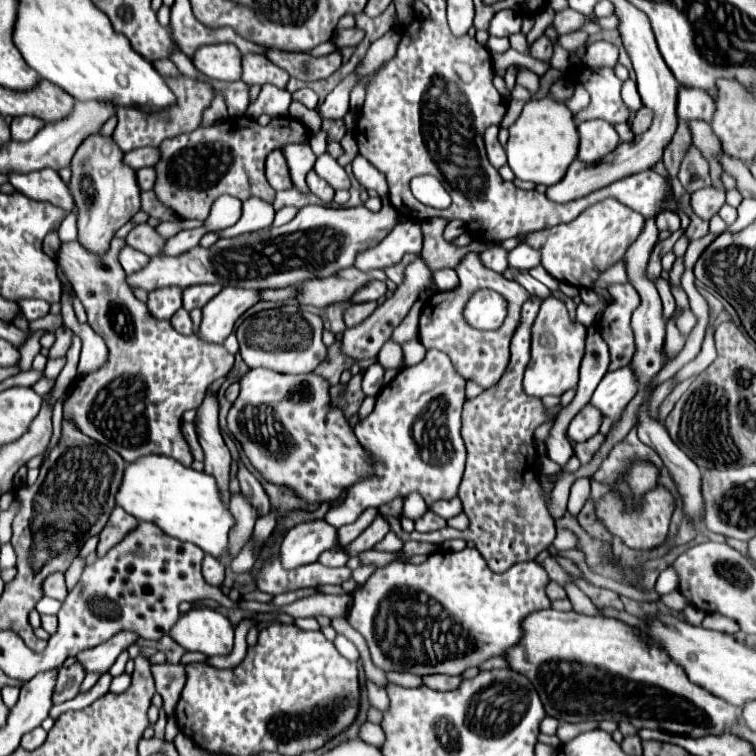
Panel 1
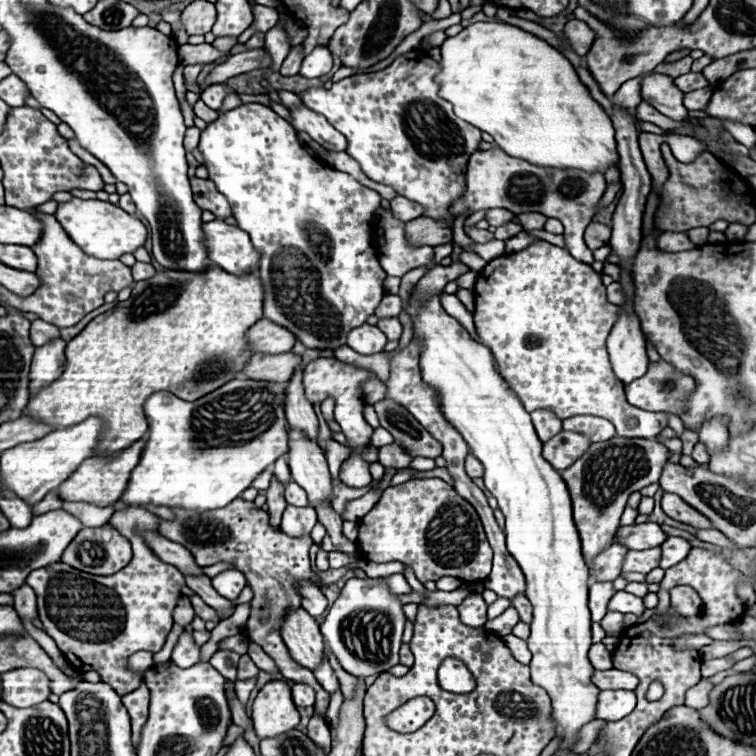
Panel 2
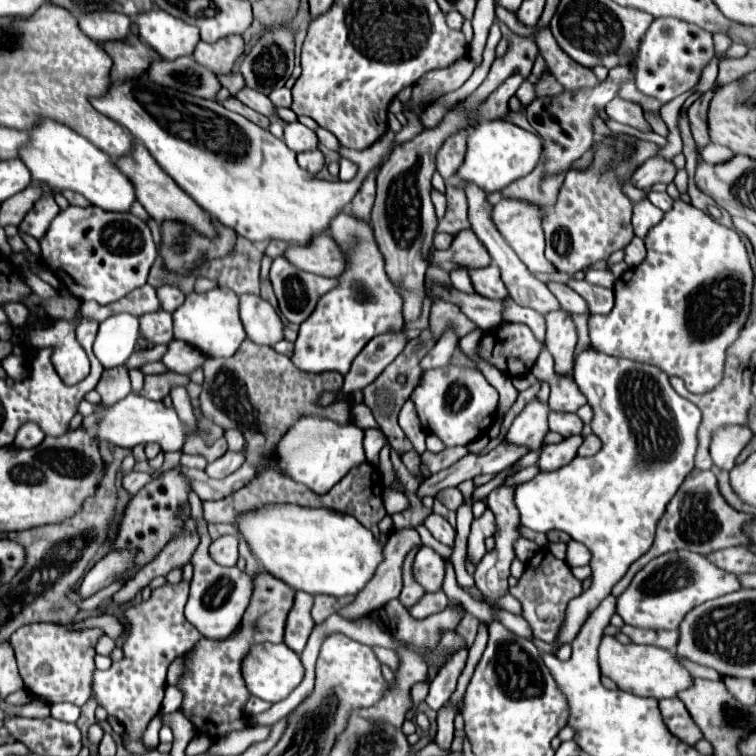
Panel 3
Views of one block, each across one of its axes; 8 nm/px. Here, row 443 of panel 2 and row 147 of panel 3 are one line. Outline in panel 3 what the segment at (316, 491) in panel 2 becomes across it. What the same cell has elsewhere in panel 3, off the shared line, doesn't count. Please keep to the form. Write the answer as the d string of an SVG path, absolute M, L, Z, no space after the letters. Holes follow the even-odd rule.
M292 122L292 124L284 124L284 138L286 146L294 152L304 152L304 150L312 150L318 146L318 138L314 134L314 130L306 128L300 122Z

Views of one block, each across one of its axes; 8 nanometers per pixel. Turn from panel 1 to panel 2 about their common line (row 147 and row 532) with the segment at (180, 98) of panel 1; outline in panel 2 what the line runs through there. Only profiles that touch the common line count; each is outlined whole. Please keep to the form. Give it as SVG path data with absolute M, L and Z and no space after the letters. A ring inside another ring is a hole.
M130 506L116 510L110 524L132 542L134 550L132 562L120 570L120 574L92 578L92 574L80 574L78 570L72 570L72 566L56 562L44 566L44 570L32 570L26 584L32 586L38 596L38 616L44 630L54 638L68 662L82 672L96 670L104 682L124 696L136 690L142 680L140 674L128 674L124 662L134 652L162 649L168 632L172 630L172 612L186 580L174 566L162 562L146 546L144 532L158 532L160 526L156 514Z

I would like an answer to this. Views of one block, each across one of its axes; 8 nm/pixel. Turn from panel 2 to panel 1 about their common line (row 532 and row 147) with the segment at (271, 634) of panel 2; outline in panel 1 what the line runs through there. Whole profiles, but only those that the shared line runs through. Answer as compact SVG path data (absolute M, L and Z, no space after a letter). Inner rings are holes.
M250 116L226 118L220 124L198 128L162 142L162 158L156 164L158 176L154 192L158 200L172 208L180 218L196 220L206 220L212 202L222 194L230 194L240 200L258 196L272 204L276 192L264 174L266 156L274 150L282 150L284 144L308 144L310 138L310 130L292 116L272 118L268 126L260 126Z

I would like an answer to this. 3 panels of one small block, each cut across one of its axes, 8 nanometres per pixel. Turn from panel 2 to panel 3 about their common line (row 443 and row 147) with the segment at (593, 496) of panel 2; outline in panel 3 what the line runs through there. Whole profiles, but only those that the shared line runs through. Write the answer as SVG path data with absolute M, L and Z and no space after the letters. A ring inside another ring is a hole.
M624 134L596 140L594 162L590 170L568 170L558 194L558 202L544 220L546 234L546 258L558 272L574 276L578 270L586 270L598 260L608 258L612 252L626 248L634 238L632 232L632 204L620 192L616 176L628 176L648 158L656 154L658 146L642 142Z

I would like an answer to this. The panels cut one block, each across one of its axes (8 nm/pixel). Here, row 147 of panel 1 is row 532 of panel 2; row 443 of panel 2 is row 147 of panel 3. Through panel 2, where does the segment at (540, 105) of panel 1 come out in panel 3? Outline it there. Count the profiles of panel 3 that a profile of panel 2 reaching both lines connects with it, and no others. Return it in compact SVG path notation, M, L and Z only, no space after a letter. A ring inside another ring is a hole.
M486 120L480 122L468 134L468 148L462 166L454 174L458 184L476 184L484 192L498 192L512 180L532 172L536 162L542 158L542 140L538 134L522 130L508 120Z

